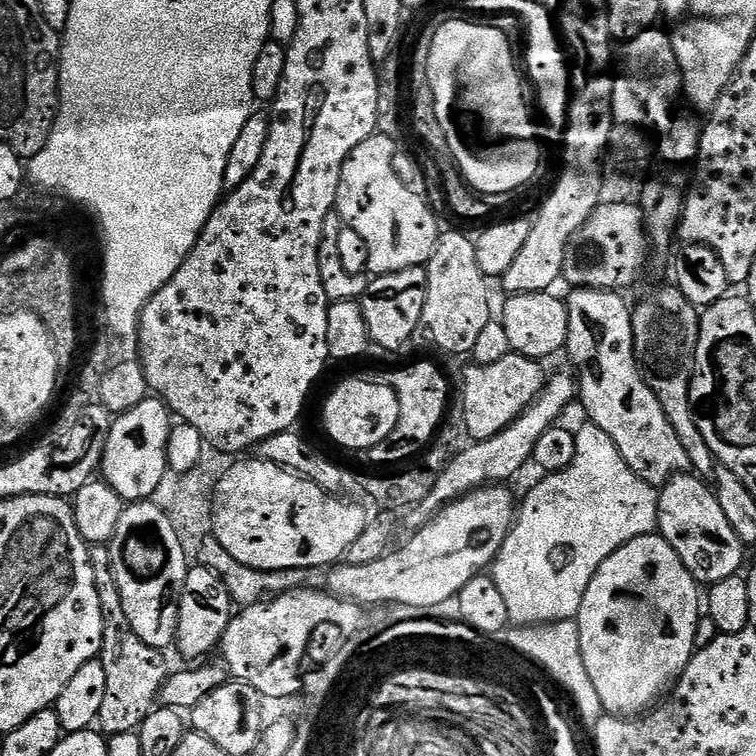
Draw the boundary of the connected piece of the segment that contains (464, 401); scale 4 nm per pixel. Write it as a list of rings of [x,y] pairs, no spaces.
[[[509,354],[502,358],[502,362],[490,362],[490,366],[475,362],[469,365],[464,372],[464,397],[461,398],[460,404],[464,407],[464,428],[472,435],[473,441],[494,438],[499,432],[506,430],[534,403],[546,383],[545,365],[539,360],[531,360],[525,356]]]

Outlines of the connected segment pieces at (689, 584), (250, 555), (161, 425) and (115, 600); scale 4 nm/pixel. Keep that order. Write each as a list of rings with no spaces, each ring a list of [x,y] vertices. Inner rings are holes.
[[[659,534],[634,538],[630,542],[626,542],[626,546],[622,546],[617,552],[610,554],[610,558],[606,558],[606,562],[602,562],[602,566],[598,566],[598,574],[594,574],[594,578],[590,578],[590,586],[586,586],[586,594],[582,598],[580,613],[576,615],[575,621],[576,625],[580,627],[580,649],[582,650],[582,662],[586,662],[586,674],[590,674],[590,682],[594,682],[594,690],[598,690],[598,698],[602,698],[602,706],[607,715],[621,718],[639,717],[641,714],[647,713],[675,685],[676,681],[680,679],[680,675],[686,670],[692,653],[697,649],[694,634],[701,615],[701,585],[696,583],[690,570],[686,570],[682,558],[678,558],[678,554],[672,549],[670,542],[666,542]]]
[[[248,458],[237,459],[230,466],[230,470],[226,470],[226,478],[218,482],[216,497],[212,503],[212,535],[216,536],[231,557],[236,558],[243,566],[257,568],[262,572],[280,572],[287,568],[329,567],[347,557],[350,546],[354,546],[358,534],[366,530],[370,519],[370,512],[363,508],[363,503],[349,502],[339,495],[322,490],[314,482],[304,476],[297,476],[281,464],[271,464],[255,458],[244,459]]]
[[[159,398],[138,402],[134,410],[119,413],[112,421],[112,429],[106,438],[106,450],[100,459],[102,479],[126,502],[144,502],[155,497],[162,478],[168,475],[168,439],[174,427],[174,416],[167,404]]]
[[[93,544],[90,551],[104,619],[102,650],[98,658],[106,670],[106,699],[102,701],[98,728],[105,737],[109,737],[139,730],[145,718],[157,707],[162,686],[170,675],[170,667],[164,657],[167,655],[161,649],[146,646],[146,642],[134,634],[134,626],[130,626],[130,618],[126,618],[126,610],[122,610],[122,598],[118,594],[108,544]]]

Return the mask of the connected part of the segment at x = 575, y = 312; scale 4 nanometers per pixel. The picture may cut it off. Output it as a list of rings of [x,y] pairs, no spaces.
[[[578,288],[569,293],[569,296],[566,296],[568,306],[566,356],[572,359],[571,367],[578,373],[578,400],[579,403],[584,403],[584,412],[588,415],[585,417],[594,426],[598,426],[598,430],[610,434],[626,466],[630,466],[630,470],[634,470],[634,474],[638,474],[642,482],[662,486],[670,477],[687,473],[692,463],[686,456],[686,449],[682,446],[682,442],[678,442],[678,434],[674,434],[674,426],[670,426],[670,418],[666,418],[662,402],[654,398],[654,390],[650,390],[650,386],[644,381],[644,374],[636,360],[630,304],[620,297],[623,295],[619,291],[606,288]]]

